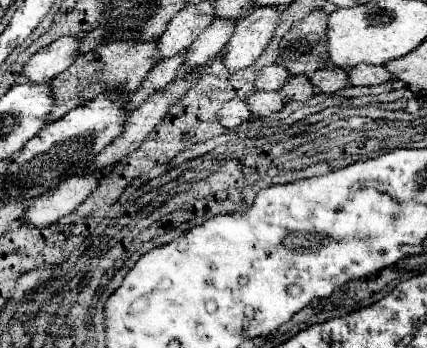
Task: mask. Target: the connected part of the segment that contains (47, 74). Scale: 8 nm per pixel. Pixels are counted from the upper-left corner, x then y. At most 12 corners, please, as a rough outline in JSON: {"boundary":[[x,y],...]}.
{"boundary":[[60,38],[20,68],[22,80],[48,84],[78,54],[78,40]]}

